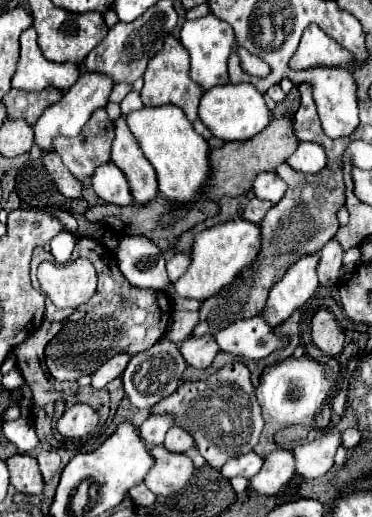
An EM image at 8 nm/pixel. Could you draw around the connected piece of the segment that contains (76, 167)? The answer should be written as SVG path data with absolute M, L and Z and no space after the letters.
M96 109L78 137L58 137L52 149L76 179L90 177L100 165L110 161L110 143L114 139L114 123L104 109Z

